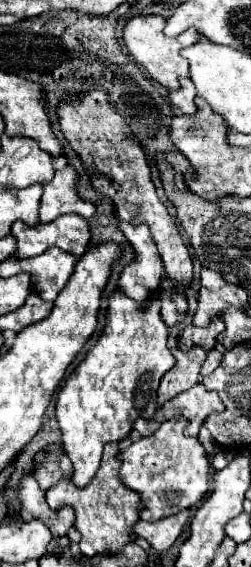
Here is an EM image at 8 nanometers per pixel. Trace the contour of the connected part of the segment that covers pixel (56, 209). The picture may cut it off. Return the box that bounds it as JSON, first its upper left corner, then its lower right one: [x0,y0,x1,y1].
[39,167,95,223]

